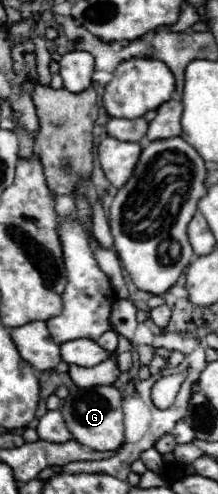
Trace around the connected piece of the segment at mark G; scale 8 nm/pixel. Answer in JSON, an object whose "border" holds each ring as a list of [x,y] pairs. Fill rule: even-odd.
{"border":[[[97,386],[89,390],[71,390],[71,394],[65,398],[61,414],[67,422],[69,432],[73,438],[99,452],[107,450],[119,450],[123,444],[123,410],[121,410],[121,392],[115,386]]]}

